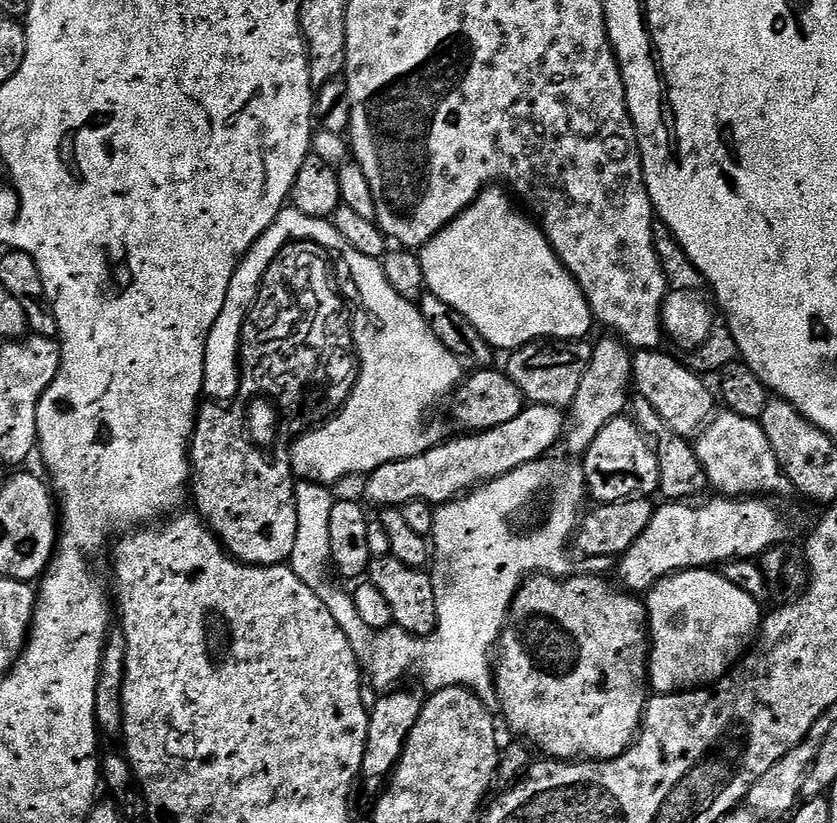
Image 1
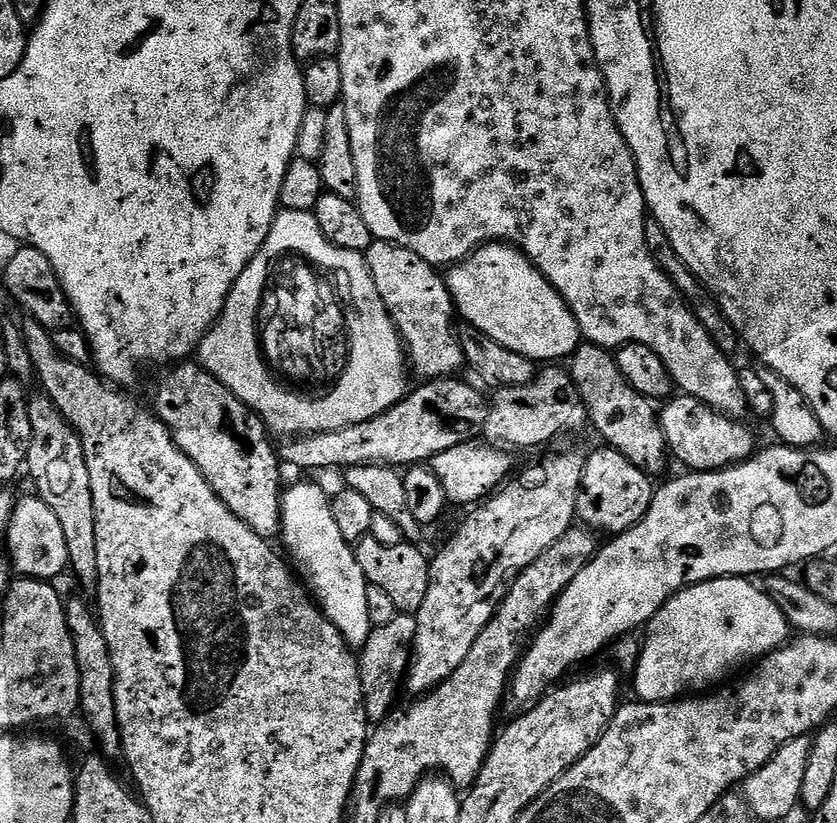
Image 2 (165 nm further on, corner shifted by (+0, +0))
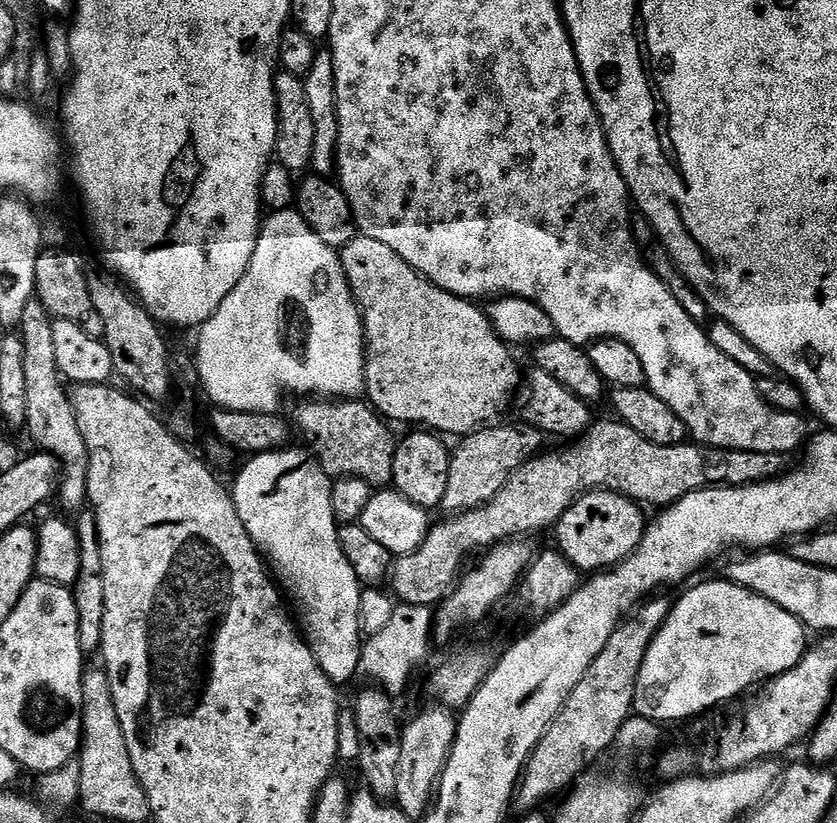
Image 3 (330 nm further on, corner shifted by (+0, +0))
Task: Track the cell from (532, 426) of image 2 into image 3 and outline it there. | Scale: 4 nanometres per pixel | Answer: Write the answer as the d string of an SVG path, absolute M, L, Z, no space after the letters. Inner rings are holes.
M493 423L491 426L477 428L475 432L469 432L467 436L459 441L457 448L453 447L450 452L450 482L446 486L446 498L442 508L445 513L455 514L457 512L467 512L469 508L478 508L481 504L490 502L498 490L513 474L522 467L533 456L541 451L540 439L542 433L539 428L524 424L500 424Z

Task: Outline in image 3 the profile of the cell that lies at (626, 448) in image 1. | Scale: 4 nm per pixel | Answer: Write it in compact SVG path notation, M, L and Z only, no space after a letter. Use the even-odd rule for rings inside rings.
M585 492L555 524L555 547L581 573L595 574L605 571L622 563L636 549L638 542L642 542L646 527L643 511L645 509L637 501L617 492Z

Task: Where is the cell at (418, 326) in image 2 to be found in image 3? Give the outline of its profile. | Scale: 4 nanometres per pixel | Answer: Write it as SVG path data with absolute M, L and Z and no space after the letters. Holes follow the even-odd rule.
M356 235L349 244L339 249L339 254L342 270L346 274L350 290L354 294L357 306L360 307L360 316L364 320L364 343L366 345L364 386L371 407L375 408L381 416L389 421L401 420L404 424L412 424L408 426L423 426L436 434L449 432L450 435L456 436L455 438L463 438L469 432L475 432L477 428L491 425L499 417L496 416L499 412L507 410L508 403L511 402L512 395L516 392L516 387L519 384L521 387L522 372L520 376L519 366L512 361L513 349L496 333L483 307L475 308L472 305L475 303L471 299L455 296L446 290L442 290L437 284L430 283L426 277L421 276L419 272L415 272L405 260L398 258L398 254L394 254L394 250L390 250L390 246L385 246L383 242L378 242L369 236Z

